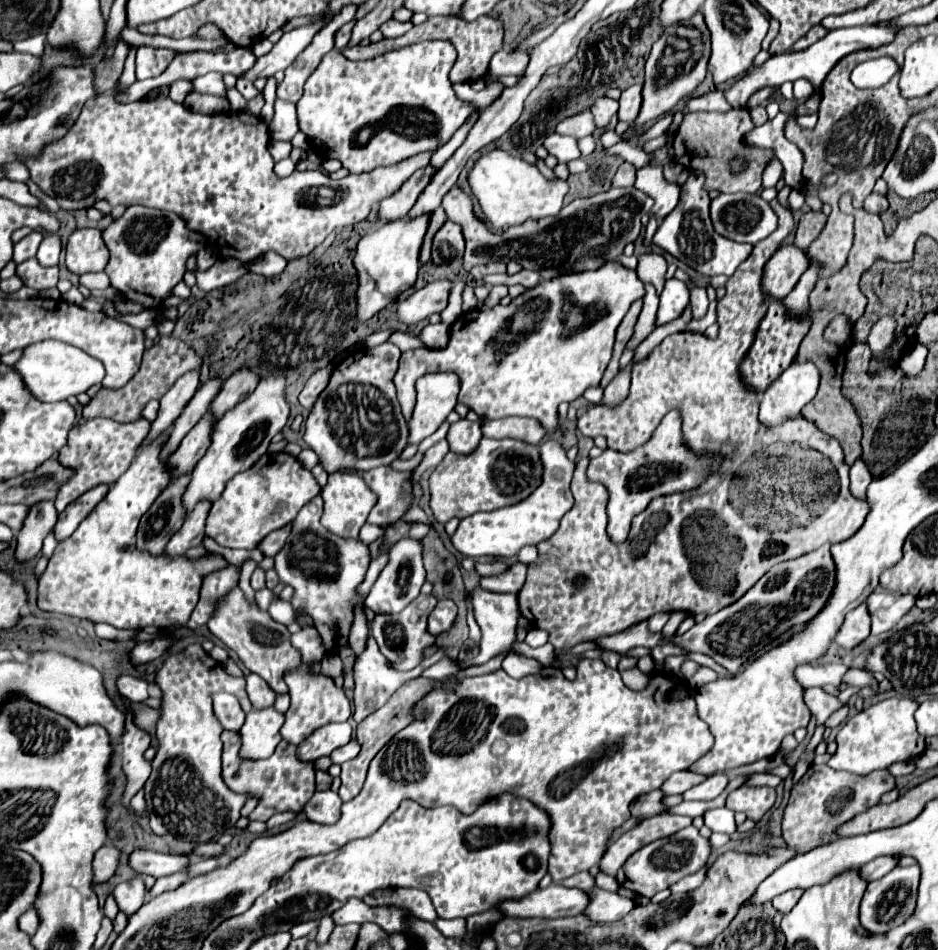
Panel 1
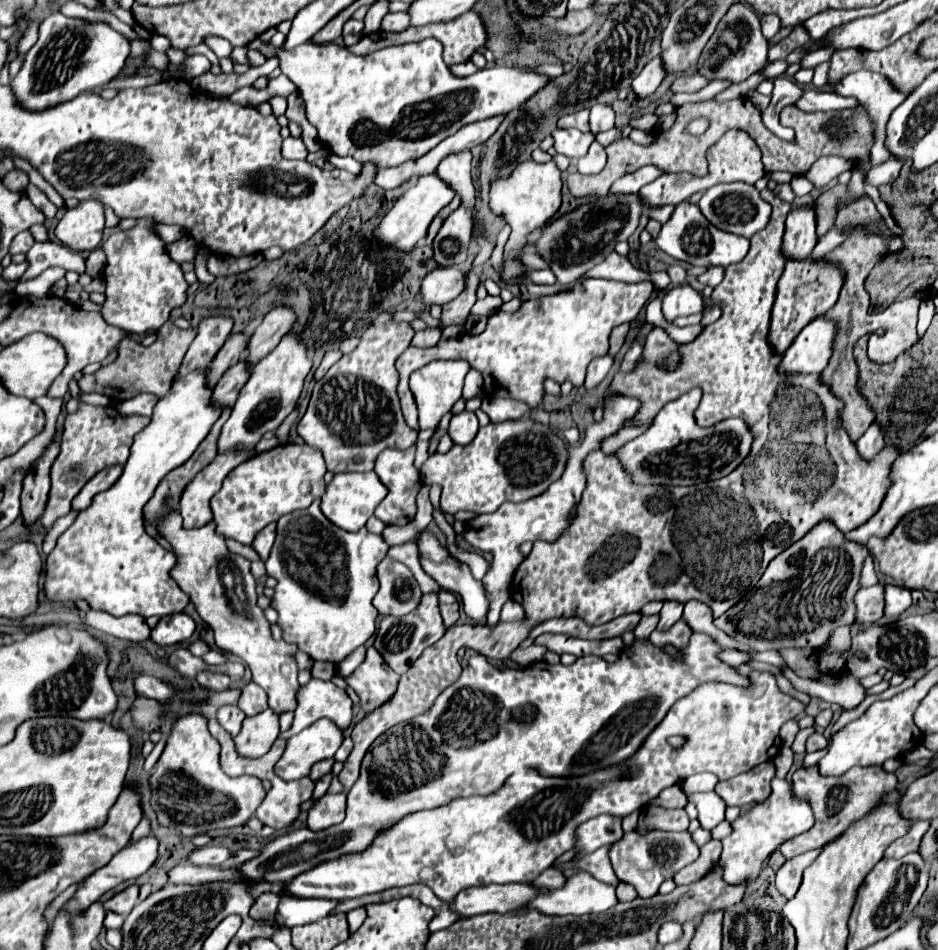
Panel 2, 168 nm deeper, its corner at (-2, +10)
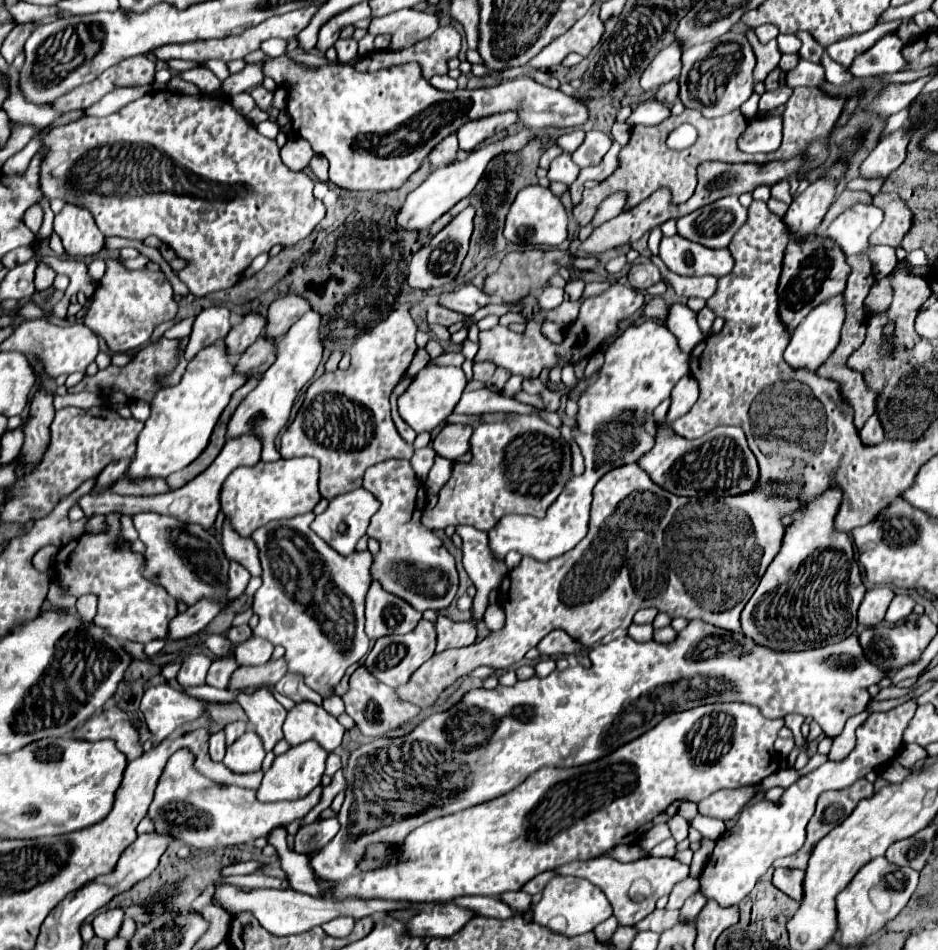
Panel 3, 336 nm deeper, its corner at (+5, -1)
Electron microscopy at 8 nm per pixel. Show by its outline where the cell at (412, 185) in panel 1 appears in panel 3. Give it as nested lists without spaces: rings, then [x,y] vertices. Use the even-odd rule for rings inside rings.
[[[499,113],[499,115],[491,115],[485,119],[477,119],[473,123],[465,123],[459,131],[457,131],[457,139],[459,139],[459,147],[461,151],[471,153],[473,149],[477,149],[485,139],[497,135],[503,129],[509,129],[513,123],[517,123],[517,115],[515,113]]]

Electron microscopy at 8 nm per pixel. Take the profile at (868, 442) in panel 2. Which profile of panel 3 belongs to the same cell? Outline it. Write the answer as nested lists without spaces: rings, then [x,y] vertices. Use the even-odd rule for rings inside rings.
[[[871,415],[871,417],[867,419],[867,423],[865,423],[865,427],[859,431],[859,435],[861,435],[863,445],[869,445],[869,447],[871,447],[871,445],[879,445],[879,443],[885,439],[883,427],[881,427],[877,415]]]

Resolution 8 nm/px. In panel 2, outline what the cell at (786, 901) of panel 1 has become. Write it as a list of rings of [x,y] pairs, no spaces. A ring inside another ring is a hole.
[[[822,848],[810,850],[810,852],[804,852],[800,856],[794,856],[790,860],[786,860],[780,870],[776,872],[776,888],[782,896],[786,898],[794,898],[798,888],[800,888],[800,882],[802,882],[802,872],[804,868],[808,868],[816,856],[822,852]]]

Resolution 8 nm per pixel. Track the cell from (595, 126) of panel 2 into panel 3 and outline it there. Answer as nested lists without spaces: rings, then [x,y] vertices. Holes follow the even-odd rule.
[[[587,131],[585,135],[585,141],[581,143],[581,147],[573,153],[573,161],[579,165],[579,167],[587,167],[587,165],[597,165],[603,155],[609,151],[611,147],[611,137],[605,135],[603,131]]]

